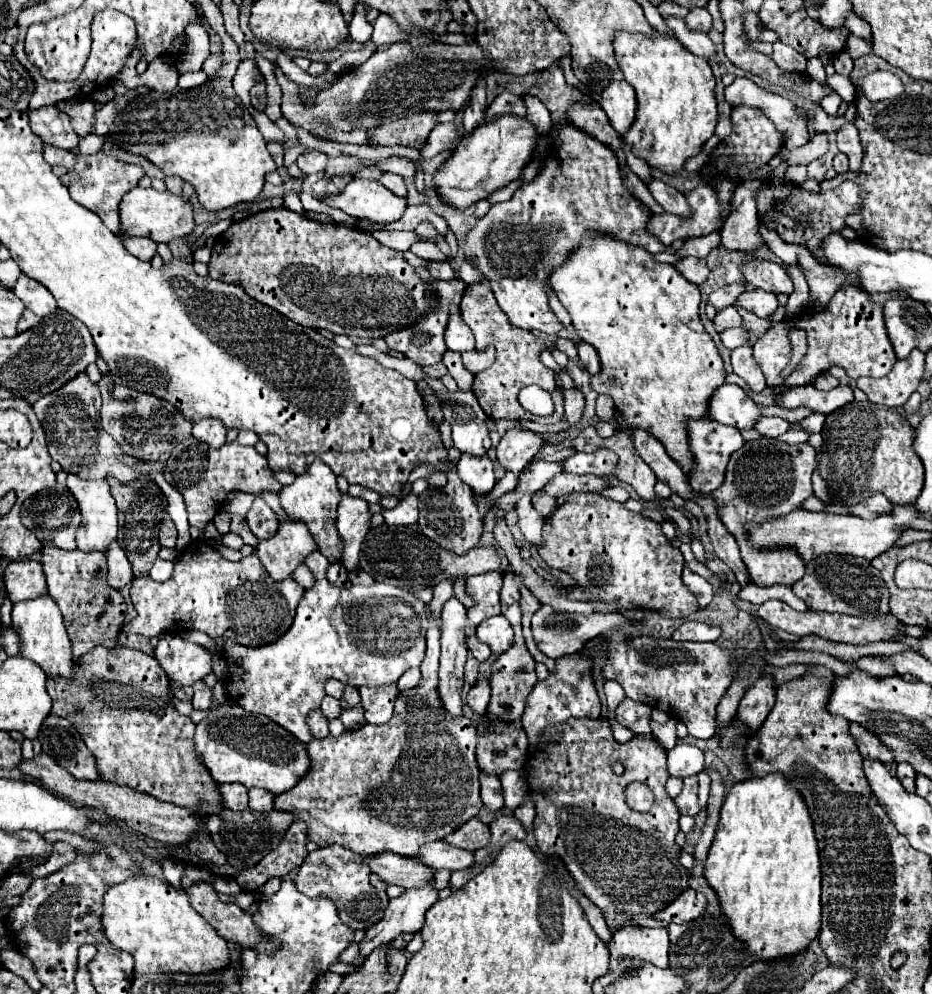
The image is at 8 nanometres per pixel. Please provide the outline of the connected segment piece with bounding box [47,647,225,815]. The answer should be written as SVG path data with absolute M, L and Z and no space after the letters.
M95 647L83 659L75 661L73 671L75 679L59 677L47 681L47 693L53 699L51 715L63 717L75 725L97 761L97 773L101 781L125 785L159 801L167 801L203 815L215 815L225 809L215 781L197 759L193 747L195 723L189 717L179 715L171 705L165 673L153 657L127 647L117 647L115 655L105 647Z

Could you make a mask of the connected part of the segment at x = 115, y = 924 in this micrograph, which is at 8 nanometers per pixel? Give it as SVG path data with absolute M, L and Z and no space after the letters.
M133 877L111 887L103 903L107 939L135 959L135 975L147 973L213 973L227 967L229 947L213 927L187 903L187 893L155 877Z

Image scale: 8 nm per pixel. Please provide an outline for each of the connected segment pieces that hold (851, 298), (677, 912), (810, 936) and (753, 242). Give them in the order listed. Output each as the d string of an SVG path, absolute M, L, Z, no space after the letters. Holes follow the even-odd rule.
M845 283L837 289L835 297L831 303L827 303L825 309L805 309L797 317L789 321L781 321L773 325L763 339L759 339L753 347L753 357L759 363L759 367L765 373L767 387L803 387L809 385L815 375L821 375L823 371L829 371L829 367L839 366L847 371L851 379L857 377L883 377L885 373L891 371L893 363L897 361L895 351L891 347L887 329L885 329L885 319L883 319L883 305L875 303L867 293L857 289L851 283ZM789 327L799 327L807 331L807 355L801 359L799 367L789 375L787 379L781 379L777 375L777 339L775 335L781 333L785 335L791 331Z
M685 889L679 899L675 899L673 903L669 903L669 907L661 909L655 919L657 921L665 921L665 923L685 923L685 921L693 921L697 915L701 915L701 911L705 909L707 899L703 893L693 891L693 889Z
M765 775L761 779L747 779L729 789L729 795L721 807L721 819L709 857L705 861L703 877L717 893L723 915L727 917L731 931L741 939L755 961L773 961L793 957L805 951L821 929L821 863L817 851L817 839L809 811L797 795L785 783L783 775Z
M747 181L741 183L731 199L731 215L721 227L721 243L725 249L731 251L753 251L757 245L763 243L757 225L757 203L755 191L759 191L763 183Z

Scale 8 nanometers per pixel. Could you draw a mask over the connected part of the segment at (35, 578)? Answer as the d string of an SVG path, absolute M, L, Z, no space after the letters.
M35 559L9 563L5 571L5 587L13 603L37 599L37 595L39 597L45 595L47 583L45 583L45 573L41 563Z

